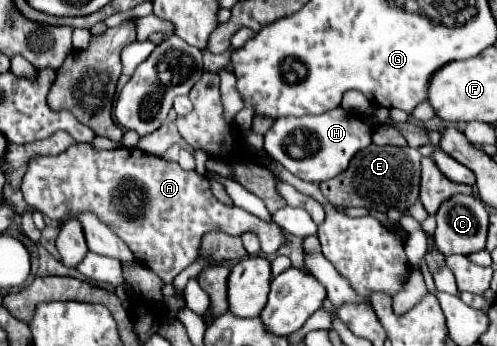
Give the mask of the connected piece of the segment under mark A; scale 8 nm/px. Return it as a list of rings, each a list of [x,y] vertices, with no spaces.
[[[91,144],[69,146],[63,154],[31,158],[27,172],[23,176],[21,192],[25,202],[49,216],[51,220],[63,222],[67,216],[77,216],[83,212],[95,214],[103,224],[107,224],[115,234],[131,248],[137,262],[153,270],[165,284],[171,284],[173,278],[183,272],[189,264],[195,262],[201,236],[211,230],[221,230],[231,236],[239,236],[247,230],[253,230],[261,240],[261,252],[265,256],[275,254],[283,244],[283,230],[271,222],[263,222],[257,216],[245,212],[237,206],[225,206],[211,194],[211,184],[207,176],[197,174],[197,170],[183,170],[177,162],[169,162],[161,156],[141,152],[137,148],[117,148],[117,150],[97,150]]]

